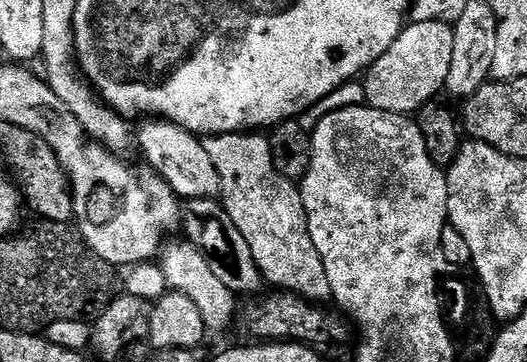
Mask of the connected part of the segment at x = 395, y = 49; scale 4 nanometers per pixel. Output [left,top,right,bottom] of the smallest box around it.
[364,21,455,116]

